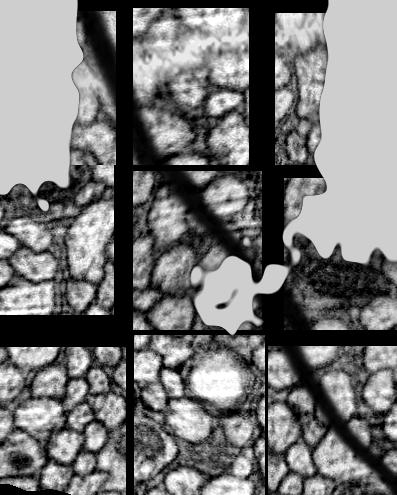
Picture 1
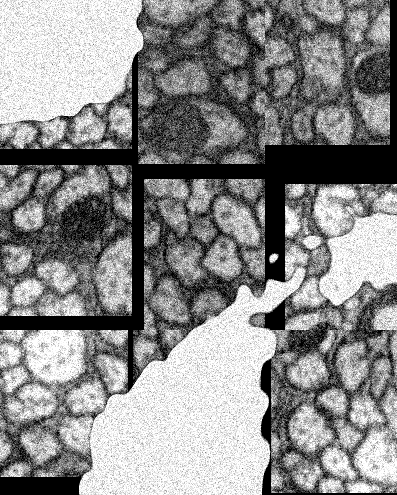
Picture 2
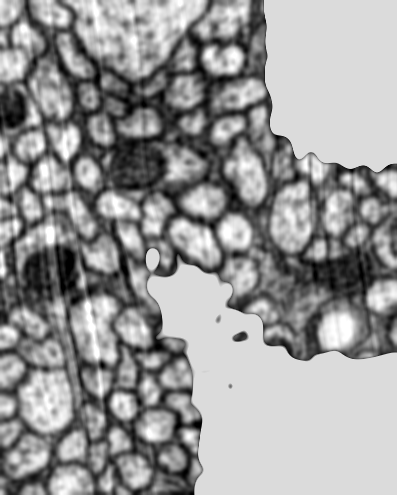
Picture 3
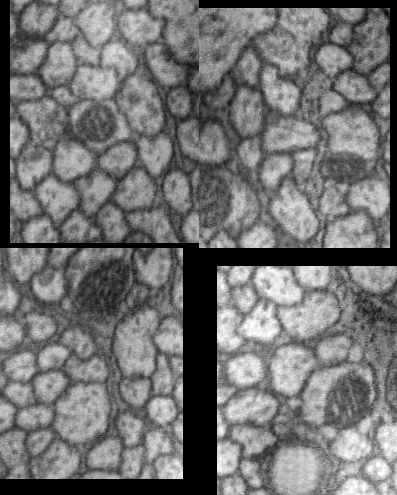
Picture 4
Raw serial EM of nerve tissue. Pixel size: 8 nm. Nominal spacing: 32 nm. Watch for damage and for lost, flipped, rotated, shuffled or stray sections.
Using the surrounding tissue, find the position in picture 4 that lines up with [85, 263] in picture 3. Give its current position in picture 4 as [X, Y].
[137, 277]

